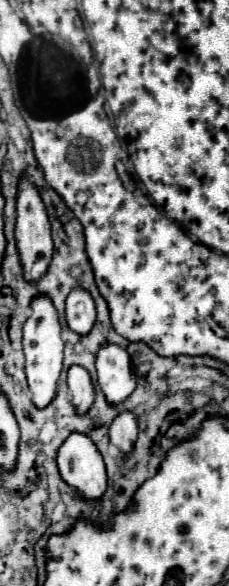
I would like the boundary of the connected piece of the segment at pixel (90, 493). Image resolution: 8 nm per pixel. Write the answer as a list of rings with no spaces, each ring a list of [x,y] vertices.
[[[72,433],[58,451],[60,477],[84,499],[100,499],[106,493],[106,469],[92,439]]]

